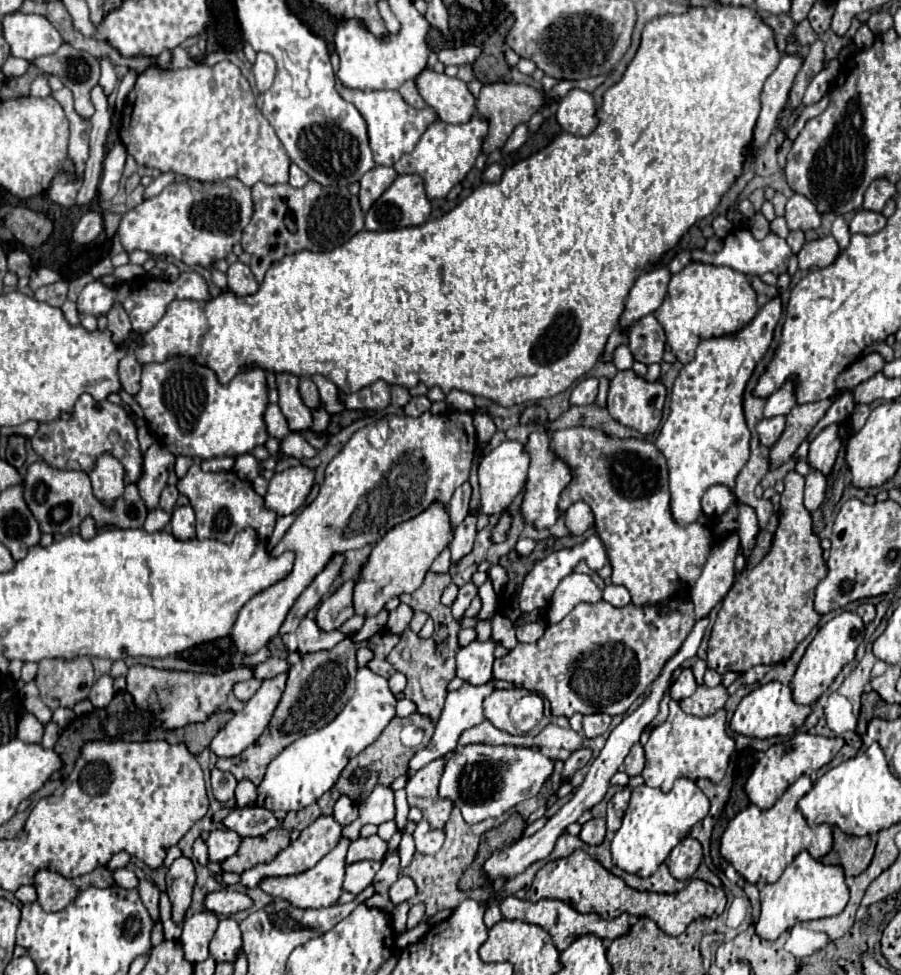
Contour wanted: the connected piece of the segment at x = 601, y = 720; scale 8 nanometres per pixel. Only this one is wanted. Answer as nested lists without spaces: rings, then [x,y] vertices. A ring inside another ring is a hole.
[[[588,714],[584,716],[584,736],[586,738],[596,738],[604,734],[610,726],[610,716],[608,714]]]

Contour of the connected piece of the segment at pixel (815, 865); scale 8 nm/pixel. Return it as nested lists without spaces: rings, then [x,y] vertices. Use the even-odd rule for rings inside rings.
[[[800,852],[790,866],[782,872],[778,882],[766,884],[760,892],[762,914],[756,922],[756,934],[764,940],[776,940],[784,930],[798,922],[836,916],[848,902],[848,886],[844,882],[842,866],[826,866],[814,860],[808,852]]]

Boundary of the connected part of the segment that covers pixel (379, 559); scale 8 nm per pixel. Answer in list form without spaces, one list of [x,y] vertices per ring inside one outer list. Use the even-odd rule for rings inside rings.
[[[430,506],[430,510],[418,514],[410,522],[394,526],[370,552],[368,562],[362,566],[356,586],[354,586],[354,612],[358,616],[370,618],[376,616],[388,600],[400,594],[412,594],[424,582],[424,576],[434,562],[434,558],[450,544],[452,528],[448,522],[446,506]]]

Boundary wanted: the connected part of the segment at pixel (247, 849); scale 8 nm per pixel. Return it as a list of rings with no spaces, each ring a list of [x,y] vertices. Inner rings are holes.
[[[282,826],[266,832],[258,838],[242,838],[242,844],[233,856],[224,860],[222,872],[244,872],[260,862],[270,862],[290,844],[290,832]]]

